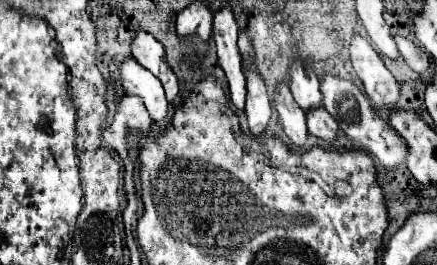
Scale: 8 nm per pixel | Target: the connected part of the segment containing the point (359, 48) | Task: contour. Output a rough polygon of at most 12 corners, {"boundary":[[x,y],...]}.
{"boundary":[[360,35],[350,59],[374,107],[398,105],[398,81]]}

